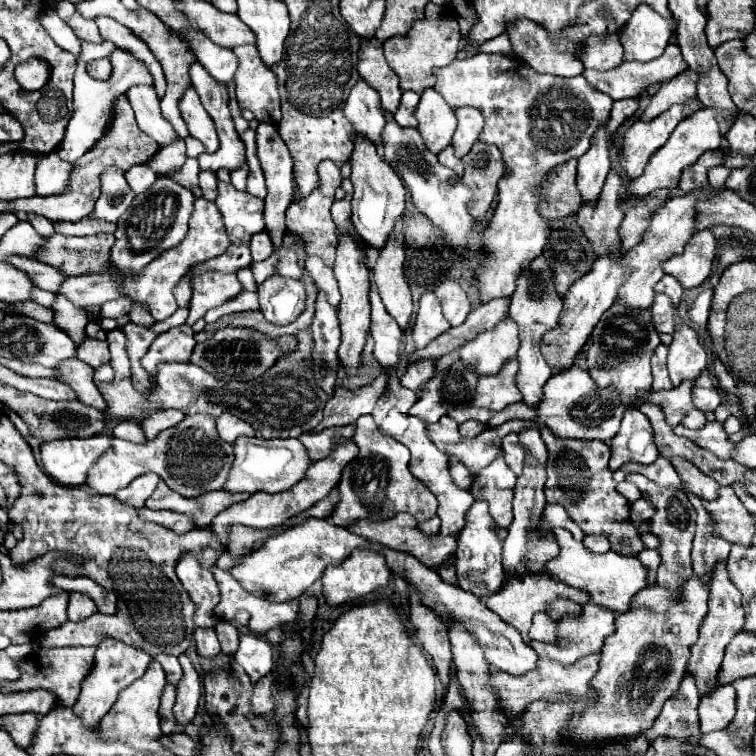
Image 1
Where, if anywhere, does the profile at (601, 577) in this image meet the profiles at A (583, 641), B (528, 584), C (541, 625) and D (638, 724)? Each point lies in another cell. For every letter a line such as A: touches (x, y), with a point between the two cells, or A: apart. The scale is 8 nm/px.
A: touches (602, 605)
B: touches (568, 584)
C: apart
D: touches (630, 600)

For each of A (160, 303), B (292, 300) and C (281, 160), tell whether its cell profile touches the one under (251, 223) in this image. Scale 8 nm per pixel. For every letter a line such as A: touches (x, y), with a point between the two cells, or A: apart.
A: touches (223, 222)
B: apart
C: touches (262, 215)

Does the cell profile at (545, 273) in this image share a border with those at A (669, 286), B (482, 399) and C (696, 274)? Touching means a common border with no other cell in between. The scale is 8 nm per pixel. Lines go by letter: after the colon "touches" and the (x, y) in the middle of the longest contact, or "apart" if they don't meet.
A: apart
B: touches (517, 378)
C: apart

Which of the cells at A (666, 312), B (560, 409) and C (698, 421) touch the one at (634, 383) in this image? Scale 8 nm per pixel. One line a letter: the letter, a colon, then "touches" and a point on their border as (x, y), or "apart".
A: touches (652, 322)
B: touches (606, 386)
C: apart

